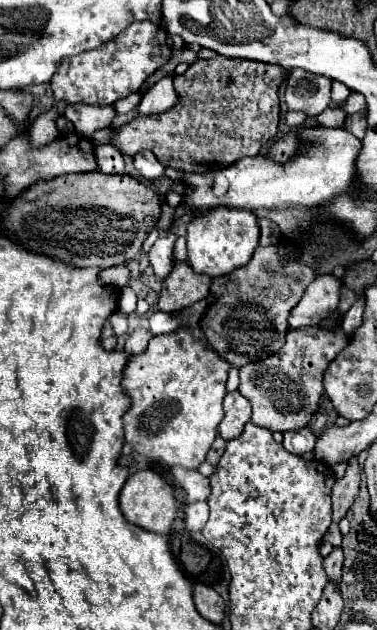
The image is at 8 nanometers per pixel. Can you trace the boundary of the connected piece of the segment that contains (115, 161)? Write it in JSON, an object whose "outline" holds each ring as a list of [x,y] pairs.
{"outline":[[[96,146],[96,162],[100,166],[100,172],[106,174],[122,174],[124,172],[124,158],[122,154],[112,146]]]}

